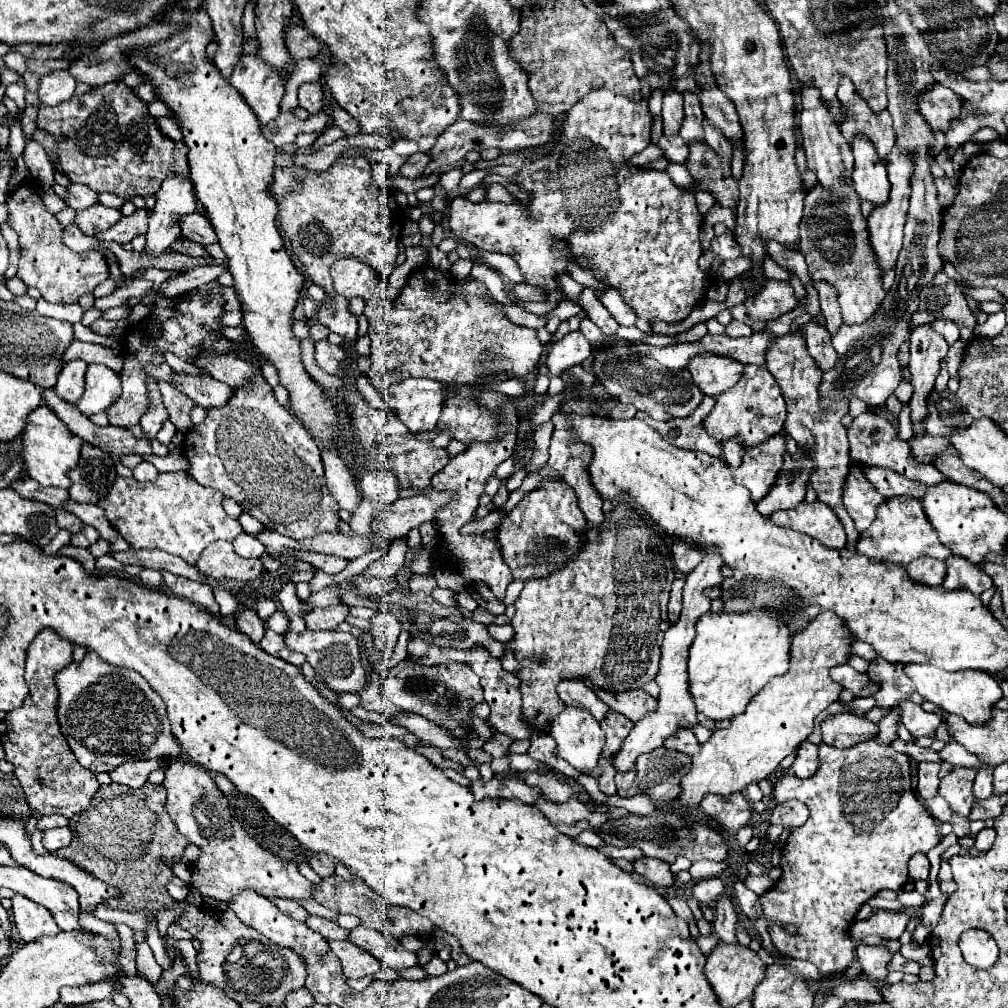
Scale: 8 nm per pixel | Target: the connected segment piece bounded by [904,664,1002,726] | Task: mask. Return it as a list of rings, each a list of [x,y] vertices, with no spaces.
[[[906,664],[908,678],[916,684],[916,690],[920,696],[940,708],[944,708],[950,714],[956,714],[964,718],[970,724],[988,724],[992,720],[992,708],[1002,698],[1002,690],[998,682],[980,670],[966,670],[966,672],[946,672],[936,666],[924,666],[924,664]]]

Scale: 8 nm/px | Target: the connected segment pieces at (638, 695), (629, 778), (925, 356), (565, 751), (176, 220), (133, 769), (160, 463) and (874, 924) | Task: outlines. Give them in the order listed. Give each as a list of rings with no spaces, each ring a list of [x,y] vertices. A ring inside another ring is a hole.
[[[594,688],[596,694],[608,702],[608,706],[620,714],[624,714],[626,718],[630,718],[632,722],[640,722],[644,716],[652,714],[658,706],[656,698],[652,698],[650,694],[646,694],[644,690],[634,690],[634,692],[622,692],[622,694],[608,694],[604,690]]]
[[[630,770],[626,774],[618,774],[616,776],[617,795],[620,798],[630,798],[634,794],[640,794],[640,788],[636,786],[636,778],[634,776],[636,776],[636,770]]]
[[[930,324],[914,328],[910,336],[910,374],[914,394],[910,398],[912,408],[912,430],[914,438],[926,436],[928,418],[928,396],[932,394],[934,382],[940,374],[940,358],[948,352],[946,340],[932,330]]]
[[[566,706],[552,722],[552,738],[558,748],[556,754],[564,758],[578,774],[590,774],[604,750],[604,732],[588,710]]]
[[[168,174],[156,194],[156,208],[150,214],[150,228],[146,234],[146,252],[152,256],[164,254],[180,236],[180,218],[196,210],[198,198],[194,194],[192,178],[182,174]]]
[[[138,760],[138,762],[126,762],[122,766],[118,766],[116,770],[110,772],[112,782],[116,784],[126,784],[130,788],[140,788],[142,784],[146,784],[148,774],[154,772],[156,768],[160,768],[158,760]]]
[[[180,450],[170,452],[168,456],[160,458],[160,456],[144,455],[143,460],[152,462],[160,472],[172,472],[172,470],[188,470],[188,460],[184,458],[184,454]]]
[[[878,910],[868,920],[856,920],[850,928],[850,936],[856,942],[862,942],[866,936],[884,936],[888,940],[898,940],[906,930],[910,916],[904,912]]]

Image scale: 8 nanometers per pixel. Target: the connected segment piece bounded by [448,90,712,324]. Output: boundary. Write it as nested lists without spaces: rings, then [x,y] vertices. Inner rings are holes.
[[[596,90],[572,106],[560,126],[560,132],[566,134],[562,140],[564,158],[558,162],[556,170],[544,170],[544,164],[550,164],[550,154],[524,164],[518,176],[512,180],[522,188],[530,200],[528,202],[468,202],[464,196],[458,196],[450,202],[448,224],[456,238],[484,248],[488,252],[508,254],[516,260],[526,278],[526,284],[540,286],[546,296],[560,292],[558,276],[566,274],[570,258],[566,258],[558,248],[556,240],[568,242],[570,250],[588,264],[590,270],[602,272],[606,282],[620,282],[616,288],[626,304],[634,308],[638,318],[644,320],[664,320],[668,324],[682,322],[696,302],[706,298],[712,288],[712,280],[700,270],[698,258],[702,254],[700,246],[700,226],[702,214],[696,208],[694,194],[676,186],[668,172],[654,170],[648,166],[634,166],[628,160],[644,150],[650,144],[652,116],[648,110],[648,100],[630,100],[626,96],[614,94],[612,90]],[[602,170],[614,170],[606,176]]]

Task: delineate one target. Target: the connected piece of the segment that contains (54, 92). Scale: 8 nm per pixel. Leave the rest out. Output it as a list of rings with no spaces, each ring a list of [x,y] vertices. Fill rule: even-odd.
[[[56,70],[40,80],[38,98],[42,104],[58,106],[60,102],[66,102],[76,90],[76,78],[72,78],[70,70]]]

